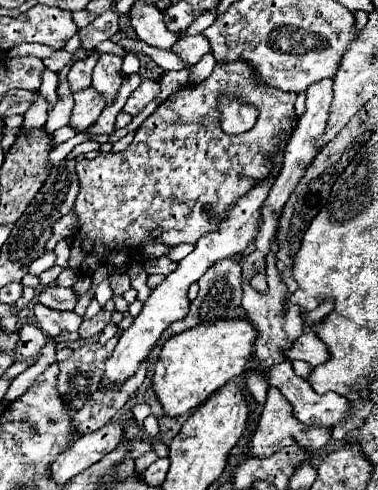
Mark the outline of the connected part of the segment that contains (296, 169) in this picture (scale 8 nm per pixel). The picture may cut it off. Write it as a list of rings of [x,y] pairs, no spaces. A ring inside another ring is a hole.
[[[327,78],[327,80],[319,80],[315,84],[311,84],[311,88],[307,88],[307,110],[305,114],[299,118],[299,124],[285,148],[285,162],[283,162],[283,170],[281,174],[277,176],[265,204],[263,204],[263,212],[261,212],[261,226],[259,226],[259,232],[255,236],[255,252],[249,254],[249,256],[237,256],[237,260],[245,260],[247,264],[255,266],[259,270],[259,274],[251,280],[251,286],[259,292],[267,292],[267,282],[265,282],[265,256],[269,252],[269,246],[271,246],[271,238],[275,236],[275,228],[279,226],[279,214],[281,214],[281,208],[283,204],[287,202],[289,194],[295,190],[295,186],[299,184],[299,180],[303,178],[305,170],[307,170],[307,164],[315,158],[315,152],[317,152],[317,138],[323,134],[325,130],[325,122],[327,122],[327,110],[331,106],[331,100],[333,100],[333,78]]]

